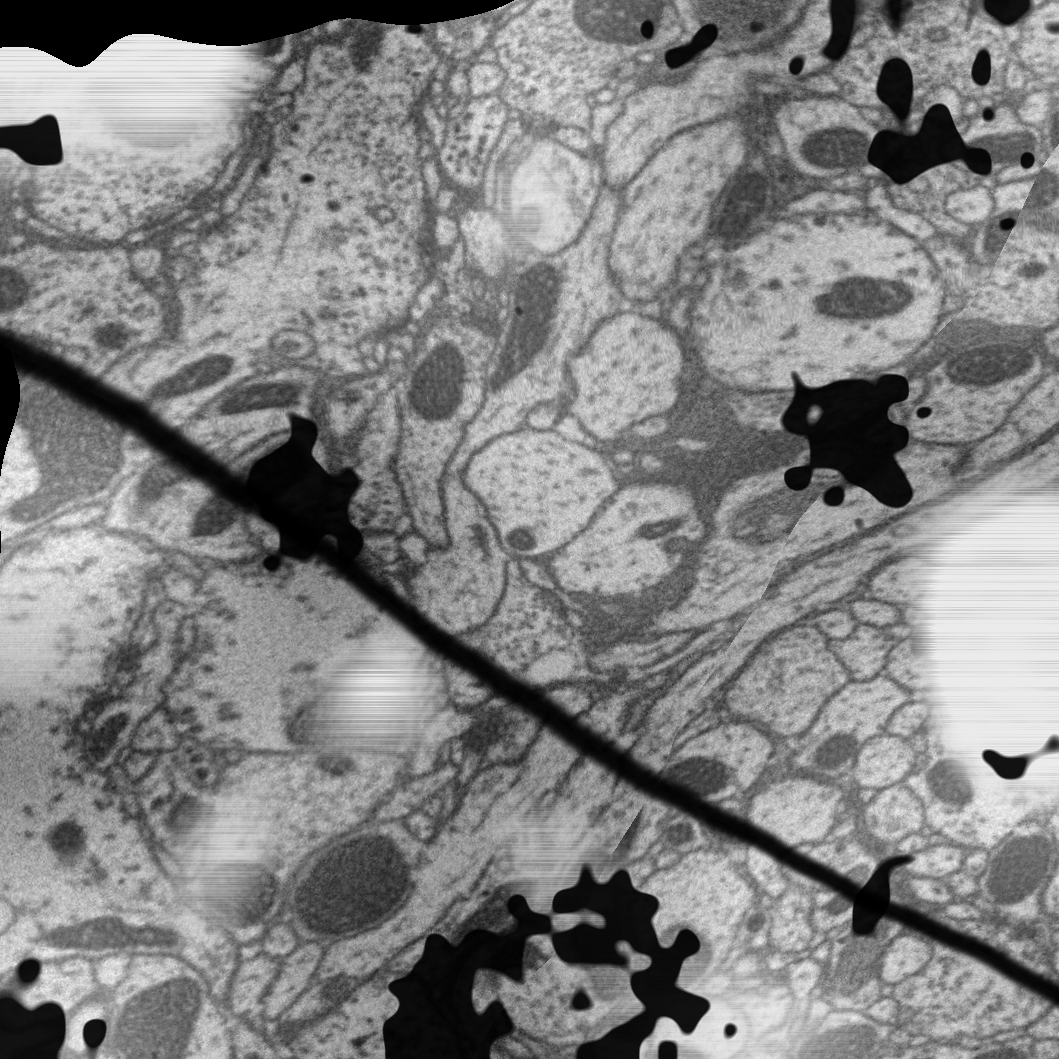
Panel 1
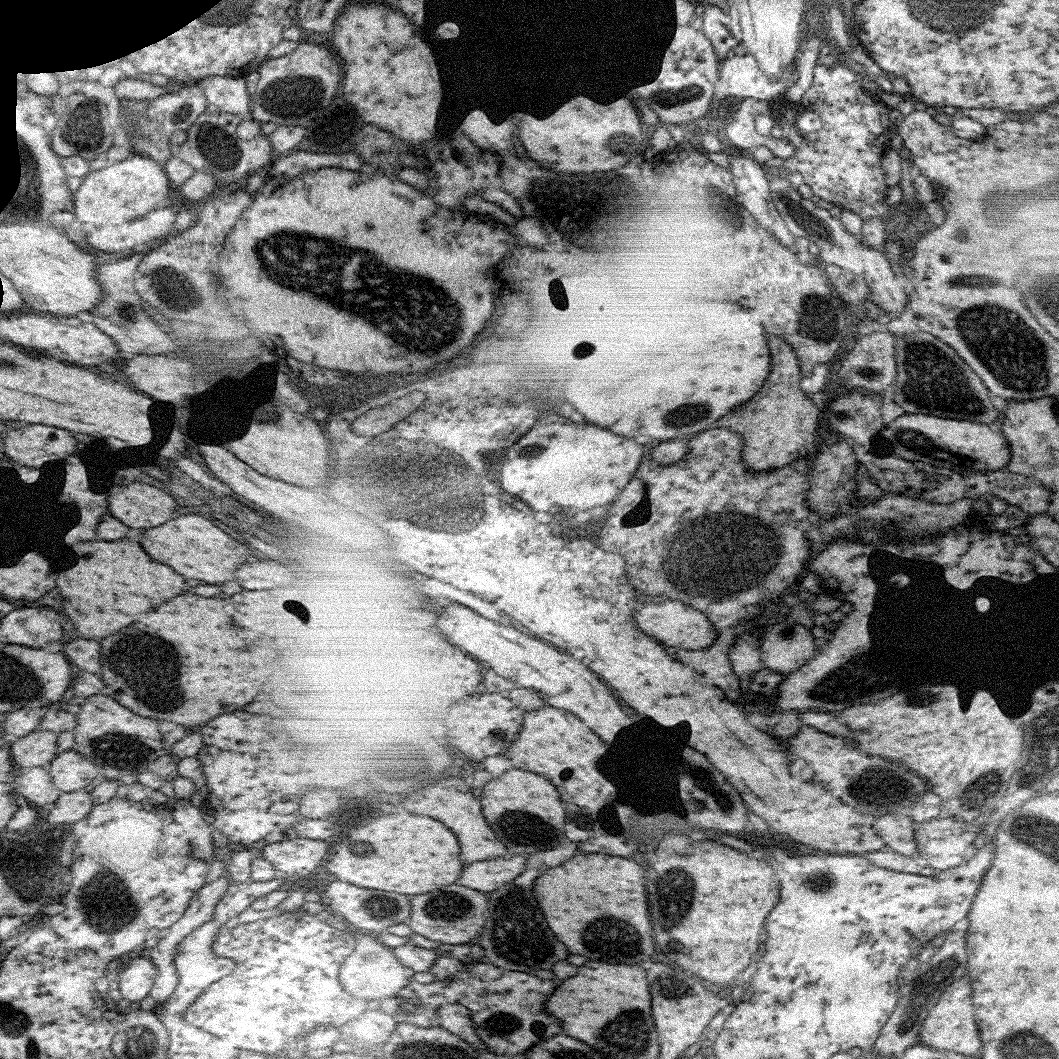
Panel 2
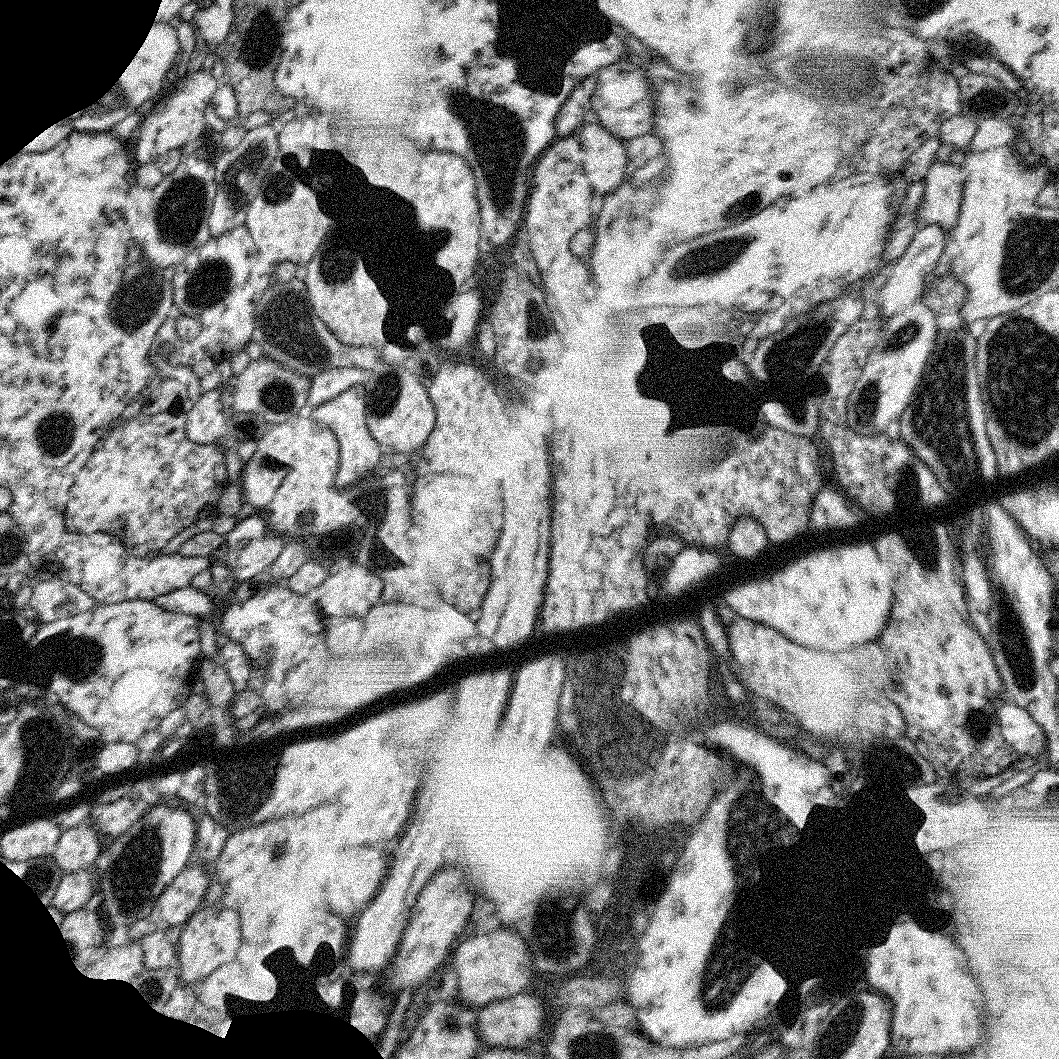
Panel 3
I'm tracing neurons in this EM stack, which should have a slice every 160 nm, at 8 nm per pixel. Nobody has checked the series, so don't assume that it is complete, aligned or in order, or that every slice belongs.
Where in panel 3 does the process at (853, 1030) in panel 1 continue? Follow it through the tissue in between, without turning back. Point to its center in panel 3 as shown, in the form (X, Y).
(140, 304)

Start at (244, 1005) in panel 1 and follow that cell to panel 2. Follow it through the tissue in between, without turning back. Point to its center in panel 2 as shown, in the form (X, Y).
(940, 841)

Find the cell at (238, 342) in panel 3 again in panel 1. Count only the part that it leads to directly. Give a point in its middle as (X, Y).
(769, 1007)

